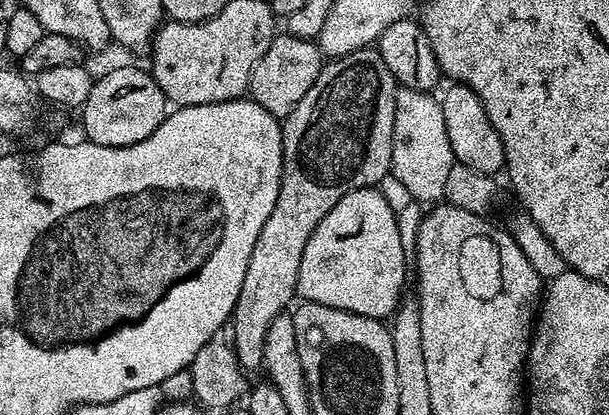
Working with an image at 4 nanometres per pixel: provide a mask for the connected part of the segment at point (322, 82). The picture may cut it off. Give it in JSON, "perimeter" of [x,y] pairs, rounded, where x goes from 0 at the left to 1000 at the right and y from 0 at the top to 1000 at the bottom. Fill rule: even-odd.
{"perimeter":[[[604,116],[588,120],[578,130],[568,130],[558,140],[545,140],[532,157],[530,169],[521,183],[514,212],[494,231],[494,251],[475,270],[475,280],[463,287],[465,308],[465,412],[458,427],[458,460],[455,463],[455,492],[448,492],[448,511],[442,511],[442,530],[435,530],[435,549],[429,549],[429,569],[422,569],[422,588],[415,588],[415,617],[409,617],[409,646],[402,646],[402,675],[396,675],[396,713],[389,713],[389,733],[376,769],[376,822],[386,839],[386,855],[394,882],[420,887],[432,880],[432,848],[435,843],[435,800],[442,800],[442,781],[456,757],[466,754],[468,742],[479,735],[478,716],[486,716],[491,694],[491,648],[494,646],[494,617],[501,617],[501,588],[507,588],[507,569],[527,540],[527,530],[555,487],[558,487],[575,458],[621,451],[622,439],[634,419],[642,414],[642,369],[645,366],[645,289],[649,287],[649,222],[652,200],[649,186],[632,164],[632,145],[626,145],[621,118]]]}

